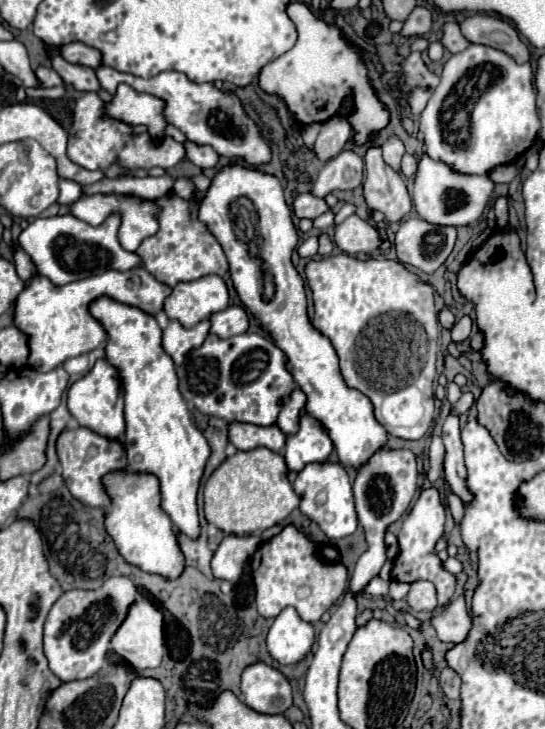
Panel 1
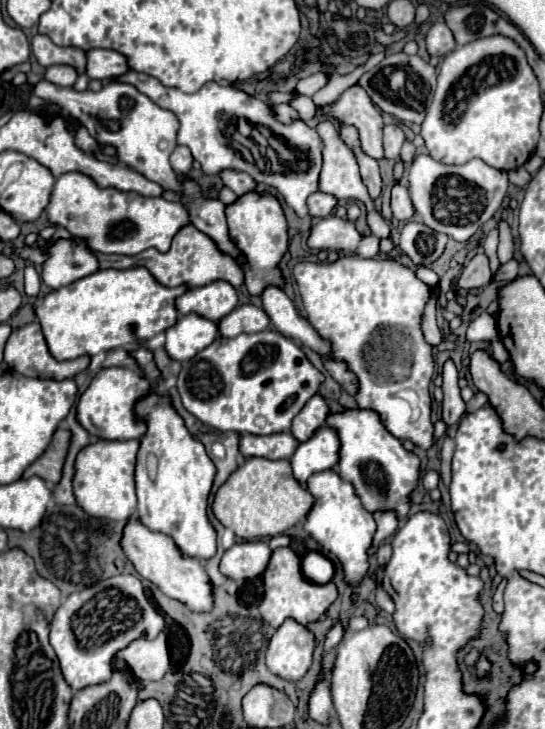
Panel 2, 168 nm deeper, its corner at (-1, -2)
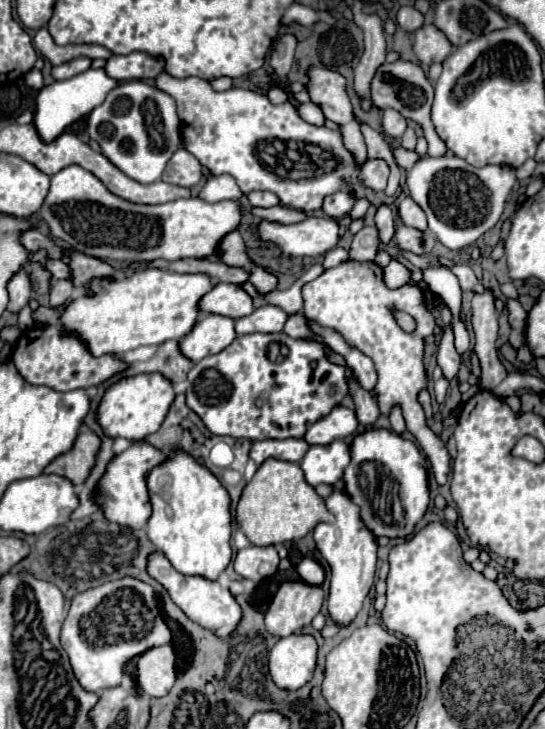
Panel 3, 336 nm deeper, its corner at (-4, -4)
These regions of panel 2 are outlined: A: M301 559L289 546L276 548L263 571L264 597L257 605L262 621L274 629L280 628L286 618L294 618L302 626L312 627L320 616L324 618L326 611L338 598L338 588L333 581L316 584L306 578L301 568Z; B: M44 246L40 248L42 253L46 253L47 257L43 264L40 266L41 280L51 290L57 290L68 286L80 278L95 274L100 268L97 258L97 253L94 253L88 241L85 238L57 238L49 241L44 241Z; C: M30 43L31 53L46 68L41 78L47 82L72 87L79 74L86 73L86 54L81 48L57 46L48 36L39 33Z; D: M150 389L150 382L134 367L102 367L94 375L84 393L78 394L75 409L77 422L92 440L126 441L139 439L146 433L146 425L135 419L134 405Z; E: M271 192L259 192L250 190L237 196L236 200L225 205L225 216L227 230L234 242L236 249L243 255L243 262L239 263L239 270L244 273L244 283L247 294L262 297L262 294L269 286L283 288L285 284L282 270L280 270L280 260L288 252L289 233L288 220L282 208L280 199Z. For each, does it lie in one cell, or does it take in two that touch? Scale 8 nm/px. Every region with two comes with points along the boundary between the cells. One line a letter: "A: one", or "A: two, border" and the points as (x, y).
A: one
B: one
C: two, border (46, 69), (50, 65), (64, 64), (70, 65), (78, 74)
D: one
E: one

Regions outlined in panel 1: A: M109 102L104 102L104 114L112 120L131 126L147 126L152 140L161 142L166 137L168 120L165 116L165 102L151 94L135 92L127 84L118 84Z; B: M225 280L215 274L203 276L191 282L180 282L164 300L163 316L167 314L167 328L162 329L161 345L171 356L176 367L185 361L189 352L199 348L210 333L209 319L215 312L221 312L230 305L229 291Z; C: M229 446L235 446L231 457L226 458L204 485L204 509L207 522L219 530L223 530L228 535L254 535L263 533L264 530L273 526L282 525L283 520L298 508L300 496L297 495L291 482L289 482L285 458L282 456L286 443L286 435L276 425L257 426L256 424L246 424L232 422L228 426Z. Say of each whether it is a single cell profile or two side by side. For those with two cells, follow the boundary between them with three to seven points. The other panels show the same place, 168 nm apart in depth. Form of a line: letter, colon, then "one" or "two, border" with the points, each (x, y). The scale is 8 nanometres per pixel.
A: one
B: two, border (207, 319), (205, 318), (191, 327), (184, 327), (176, 319), (167, 320)
C: two, border (235, 451), (262, 446), (281, 453)

